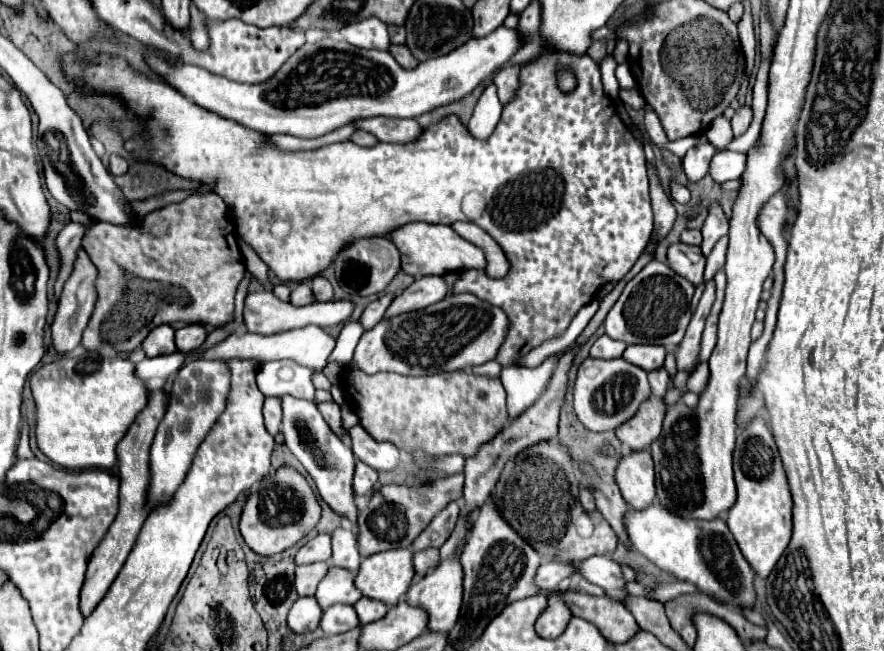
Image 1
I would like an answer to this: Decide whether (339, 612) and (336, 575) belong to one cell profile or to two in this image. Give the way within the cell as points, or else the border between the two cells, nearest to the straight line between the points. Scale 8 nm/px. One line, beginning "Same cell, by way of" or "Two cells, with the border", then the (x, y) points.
Two cells, with the border (323, 610), (326, 610), (328, 607), (330, 607), (330, 605), (333, 605), (334, 603), (353, 604)

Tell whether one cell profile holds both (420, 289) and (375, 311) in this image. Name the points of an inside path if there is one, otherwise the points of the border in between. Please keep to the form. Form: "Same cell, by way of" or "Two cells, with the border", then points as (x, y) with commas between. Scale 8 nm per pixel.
Two cells, with the border (385, 318), (386, 311), (388, 310), (388, 307), (392, 304), (392, 301), (396, 298), (397, 294)

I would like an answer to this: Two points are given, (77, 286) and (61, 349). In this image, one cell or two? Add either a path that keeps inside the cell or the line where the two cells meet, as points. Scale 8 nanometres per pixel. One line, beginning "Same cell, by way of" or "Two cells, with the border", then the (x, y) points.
Same cell, by way of (66, 307)

